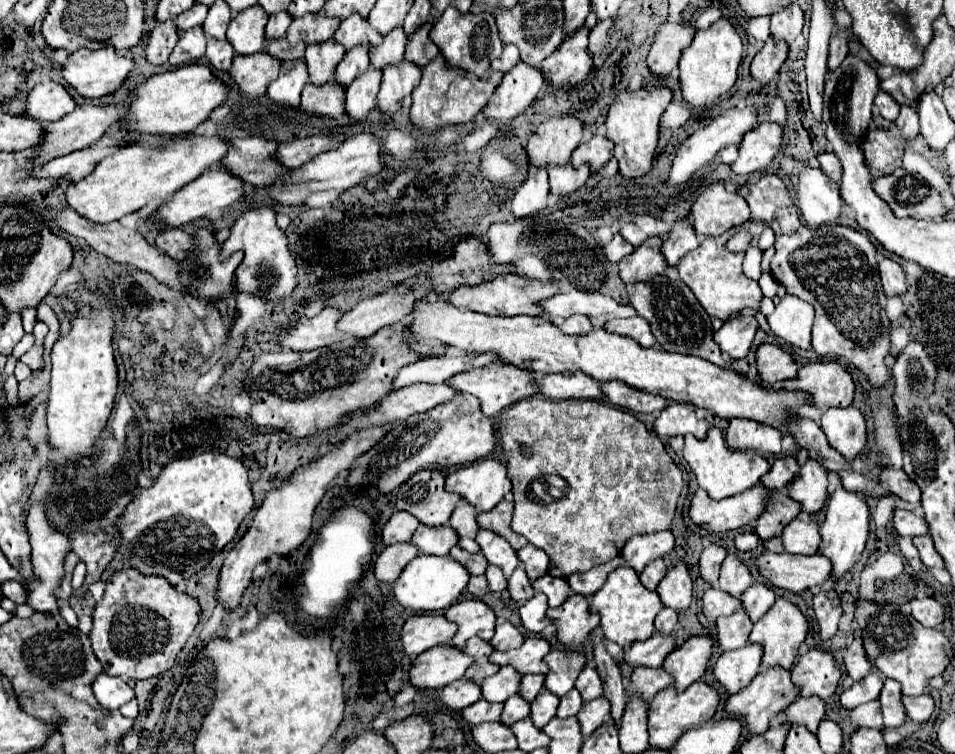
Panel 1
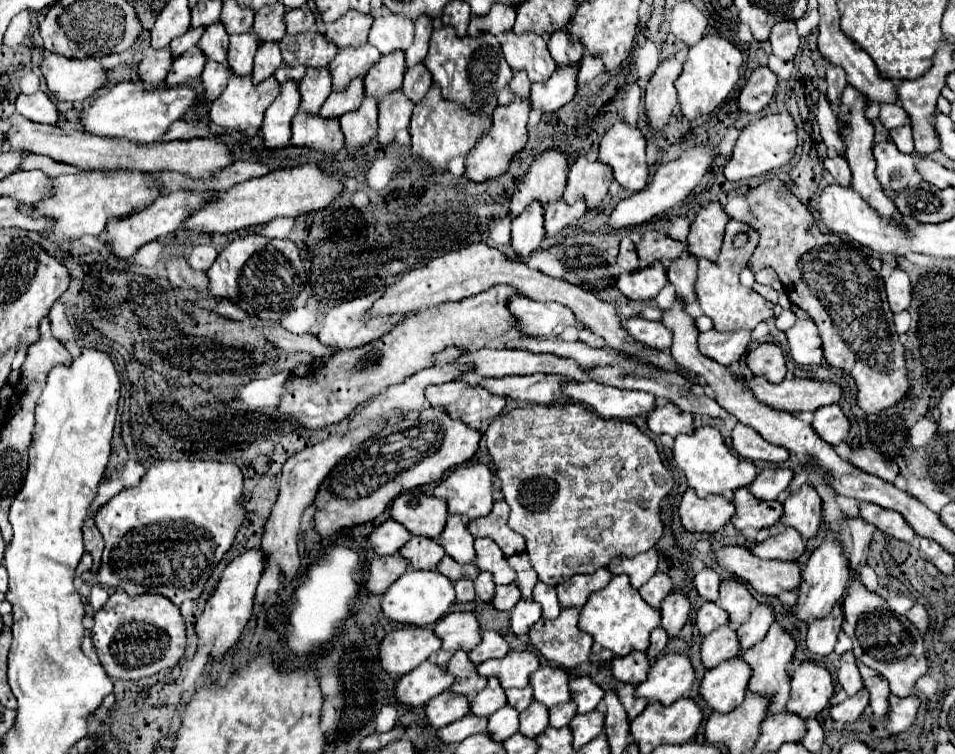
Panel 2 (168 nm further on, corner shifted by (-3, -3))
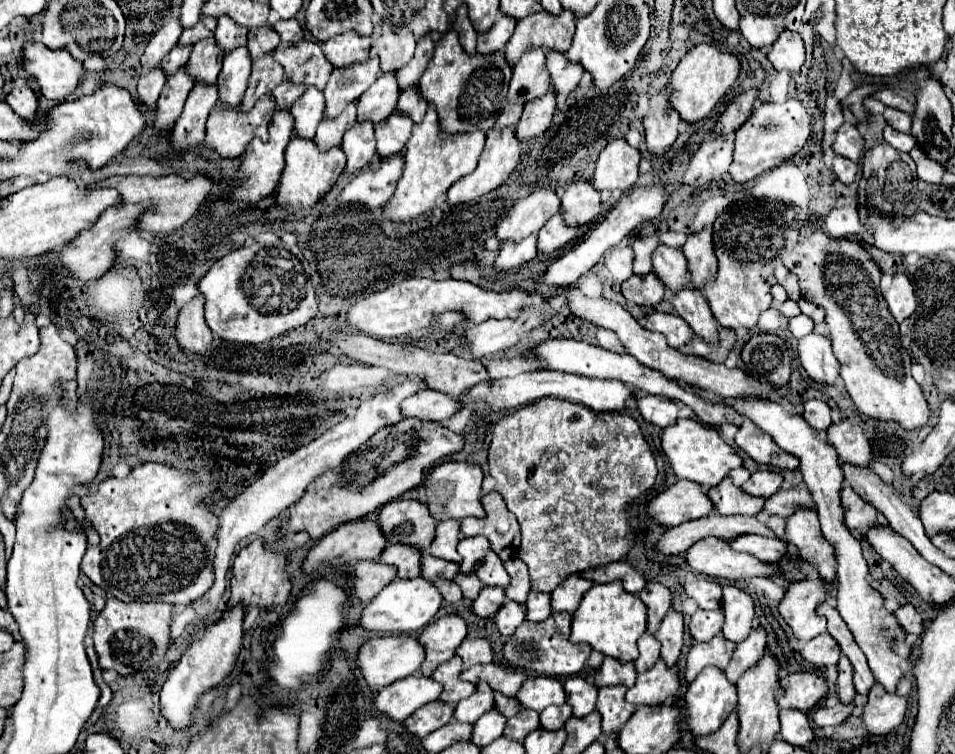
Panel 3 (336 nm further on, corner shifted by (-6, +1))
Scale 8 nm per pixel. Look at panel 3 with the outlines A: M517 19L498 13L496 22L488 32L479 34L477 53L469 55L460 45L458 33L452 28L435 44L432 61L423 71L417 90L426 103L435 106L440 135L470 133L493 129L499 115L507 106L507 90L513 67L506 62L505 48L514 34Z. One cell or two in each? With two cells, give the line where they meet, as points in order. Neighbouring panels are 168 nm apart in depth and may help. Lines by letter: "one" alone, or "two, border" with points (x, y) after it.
A: two, border (503, 52), (495, 50), (487, 54), (477, 53)

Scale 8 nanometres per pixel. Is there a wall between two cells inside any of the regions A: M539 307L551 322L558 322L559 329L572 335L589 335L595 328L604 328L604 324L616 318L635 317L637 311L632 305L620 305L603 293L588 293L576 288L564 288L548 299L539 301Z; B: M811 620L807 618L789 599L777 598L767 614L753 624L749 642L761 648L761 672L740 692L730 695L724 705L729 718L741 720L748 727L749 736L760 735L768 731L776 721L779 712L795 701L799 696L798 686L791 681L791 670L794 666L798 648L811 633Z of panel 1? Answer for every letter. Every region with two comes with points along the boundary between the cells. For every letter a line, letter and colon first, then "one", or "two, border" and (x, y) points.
A: two, border (557, 321), (578, 313), (583, 314), (595, 327)
B: two, border (761, 670), (774, 666), (790, 670)

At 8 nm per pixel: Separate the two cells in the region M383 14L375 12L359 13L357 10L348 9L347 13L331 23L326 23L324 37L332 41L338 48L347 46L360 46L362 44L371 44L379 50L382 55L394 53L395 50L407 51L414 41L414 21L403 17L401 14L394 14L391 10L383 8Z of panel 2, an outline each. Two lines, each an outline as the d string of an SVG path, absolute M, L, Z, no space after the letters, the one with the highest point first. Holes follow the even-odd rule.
M383 8L377 13L368 32L368 44L375 46L382 55L395 50L407 51L414 41L414 21Z
M348 9L347 13L331 23L326 23L324 37L338 48L360 46L368 43L368 32L376 18L375 12L359 13Z

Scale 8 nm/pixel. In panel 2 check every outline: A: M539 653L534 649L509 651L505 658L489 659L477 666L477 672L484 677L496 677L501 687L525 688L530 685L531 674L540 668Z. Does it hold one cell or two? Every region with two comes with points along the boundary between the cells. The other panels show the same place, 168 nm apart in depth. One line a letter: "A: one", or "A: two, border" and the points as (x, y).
A: one

